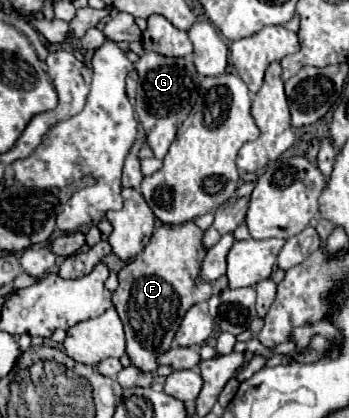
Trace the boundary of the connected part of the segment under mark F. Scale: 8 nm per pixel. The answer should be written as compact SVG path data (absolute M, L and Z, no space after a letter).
M186 222L174 228L164 224L154 230L142 254L138 254L134 262L128 262L118 274L120 286L112 294L112 302L124 324L126 354L142 372L158 370L156 356L170 348L188 308L198 302L210 300L214 286L216 294L226 288L226 276L218 278L216 282L202 282L198 278L198 266L206 254L200 242L202 230L194 222Z

